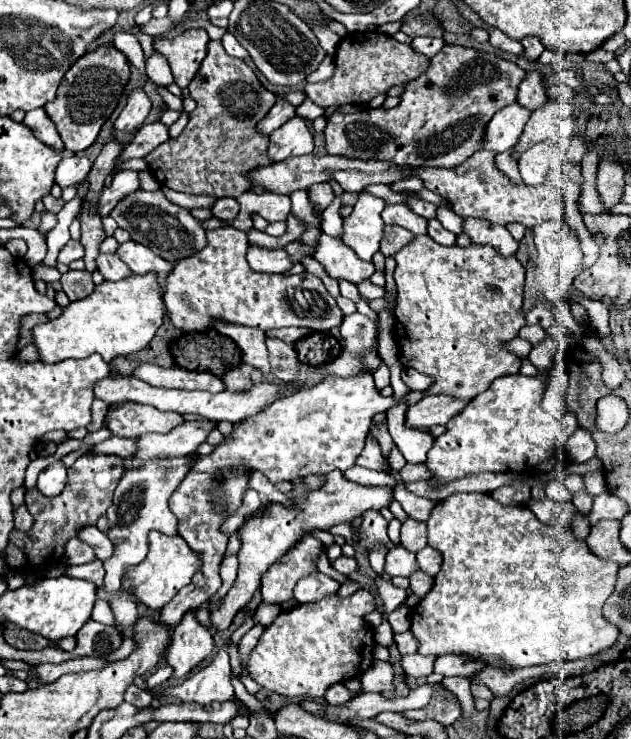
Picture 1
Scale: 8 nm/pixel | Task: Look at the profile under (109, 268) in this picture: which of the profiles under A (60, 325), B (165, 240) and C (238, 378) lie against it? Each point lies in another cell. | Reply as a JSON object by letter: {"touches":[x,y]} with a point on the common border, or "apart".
{"A":{"touches":[119,280]},"B":"apart","C":"apart"}

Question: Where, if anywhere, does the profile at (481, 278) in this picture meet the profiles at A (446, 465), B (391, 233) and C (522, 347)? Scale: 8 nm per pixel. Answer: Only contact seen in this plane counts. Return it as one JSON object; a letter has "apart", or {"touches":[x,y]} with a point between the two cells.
{"A":{"touches":[492,383]},"B":{"touches":[403,246]},"C":{"touches":[512,351]}}

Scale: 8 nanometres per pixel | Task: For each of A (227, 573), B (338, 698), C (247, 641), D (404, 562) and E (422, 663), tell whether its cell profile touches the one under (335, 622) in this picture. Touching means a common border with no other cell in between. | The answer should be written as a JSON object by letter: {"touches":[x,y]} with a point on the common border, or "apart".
{"A":"apart","B":{"touches":[332,685]},"C":{"touches":[252,649]},"D":"apart","E":"apart"}

